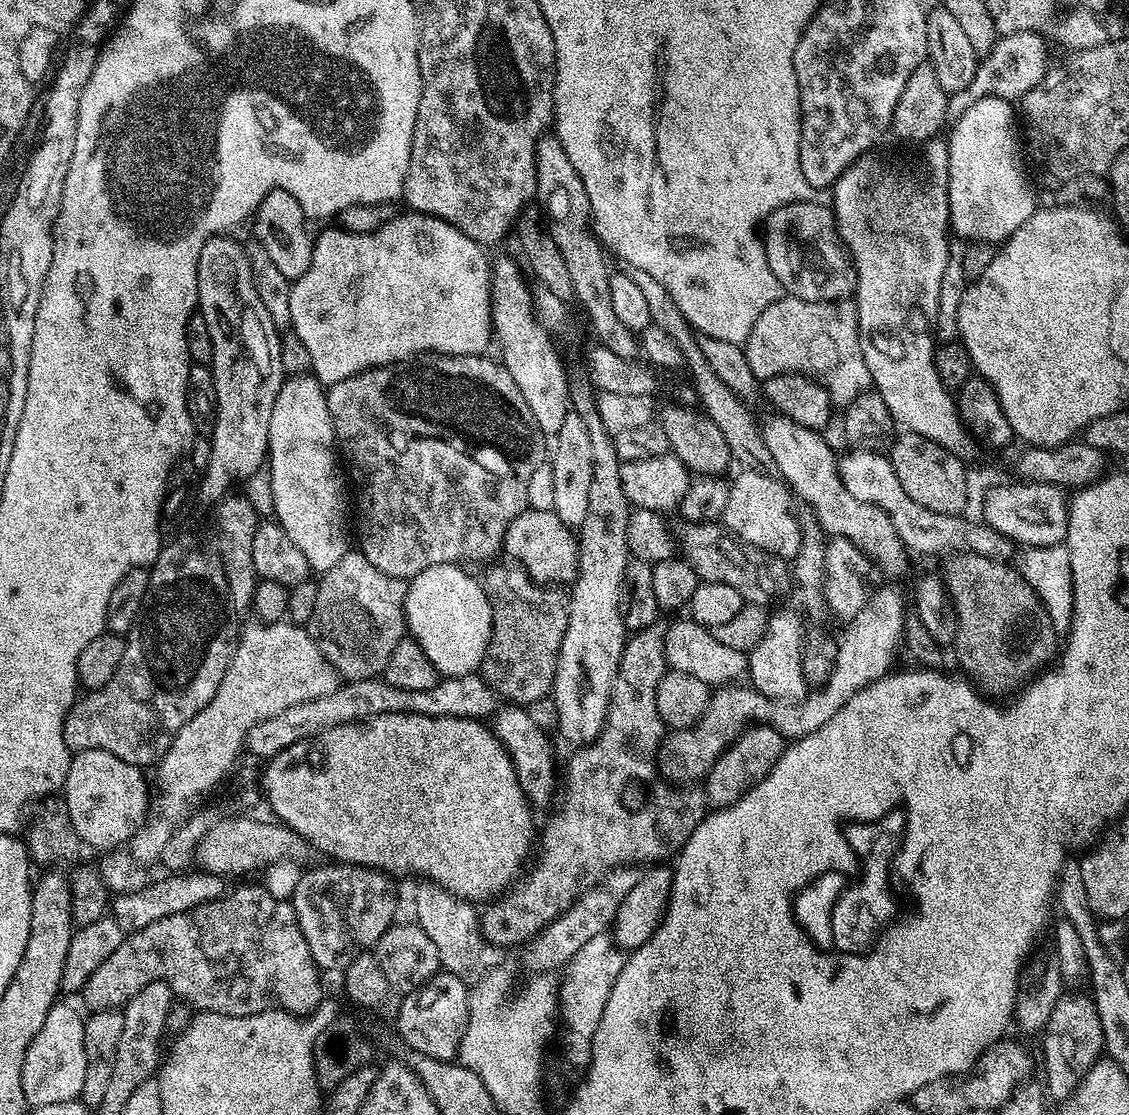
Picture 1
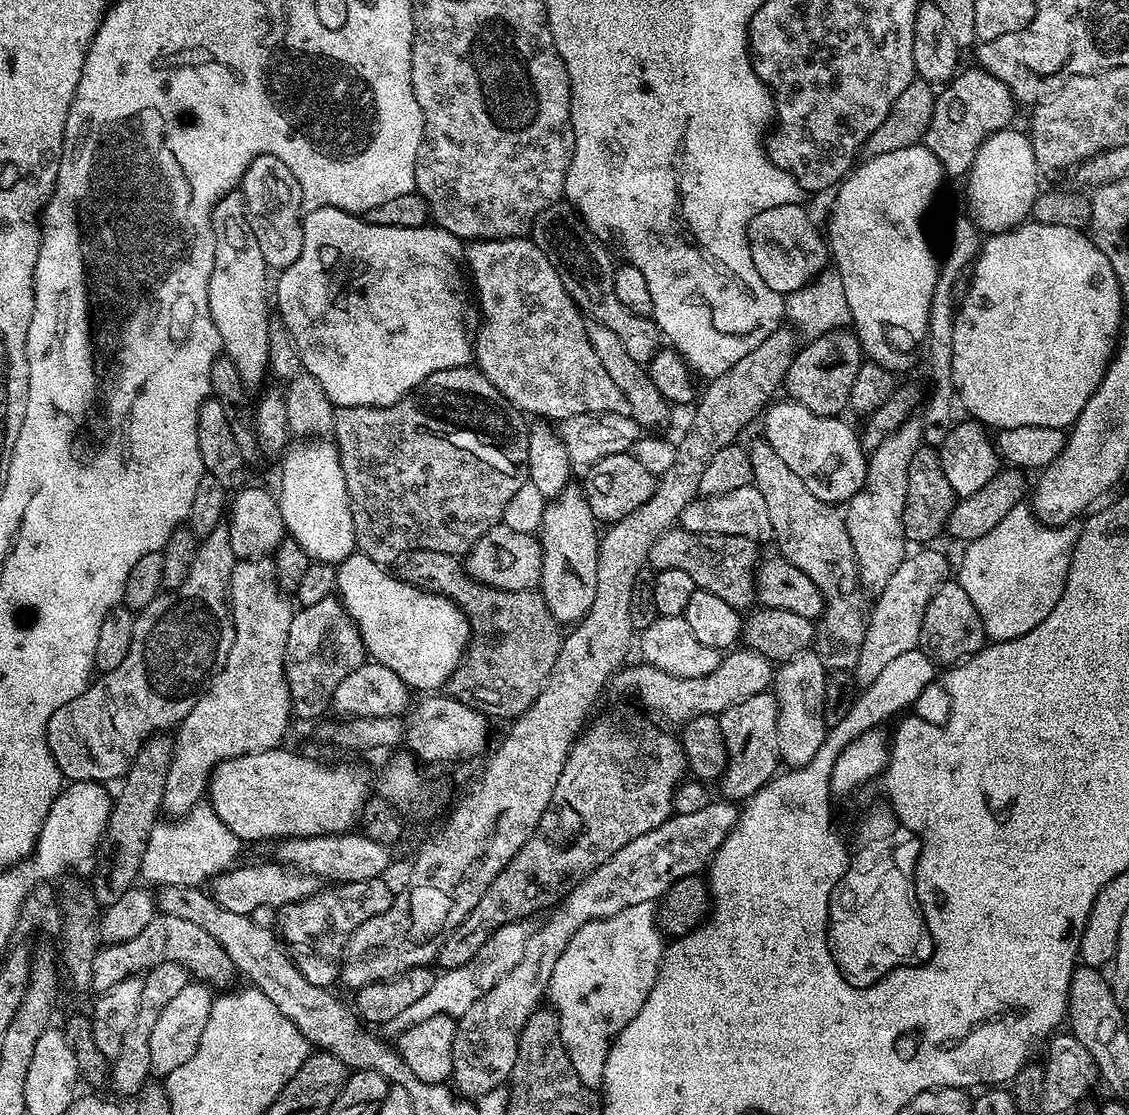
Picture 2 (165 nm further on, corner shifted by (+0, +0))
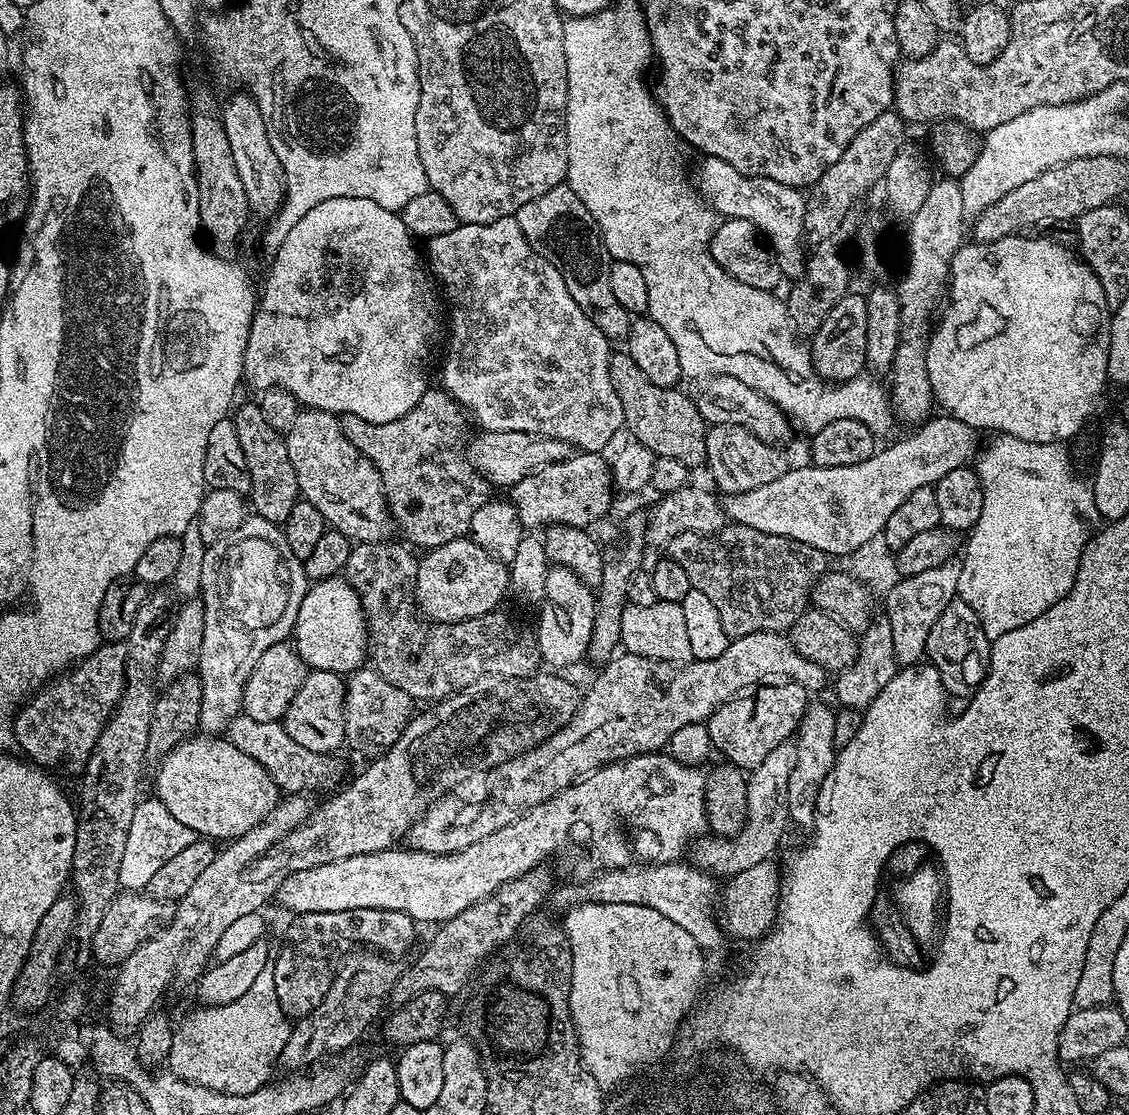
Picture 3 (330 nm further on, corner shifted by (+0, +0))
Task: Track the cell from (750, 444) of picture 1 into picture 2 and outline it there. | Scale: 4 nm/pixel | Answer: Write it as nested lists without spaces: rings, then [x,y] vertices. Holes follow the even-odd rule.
[[[758,438],[753,445],[749,445],[748,457],[751,460],[753,484],[761,491],[765,499],[766,508],[770,515],[770,524],[774,545],[777,553],[784,560],[797,566],[816,586],[823,596],[824,610],[820,619],[815,621],[816,632],[813,640],[812,651],[818,654],[825,671],[851,671],[855,669],[860,657],[862,642],[865,638],[866,626],[868,625],[871,612],[871,601],[869,595],[859,590],[860,575],[857,572],[857,560],[850,536],[846,532],[843,515],[832,504],[818,500],[804,485],[802,479],[789,470],[783,459],[774,452],[765,439]]]

